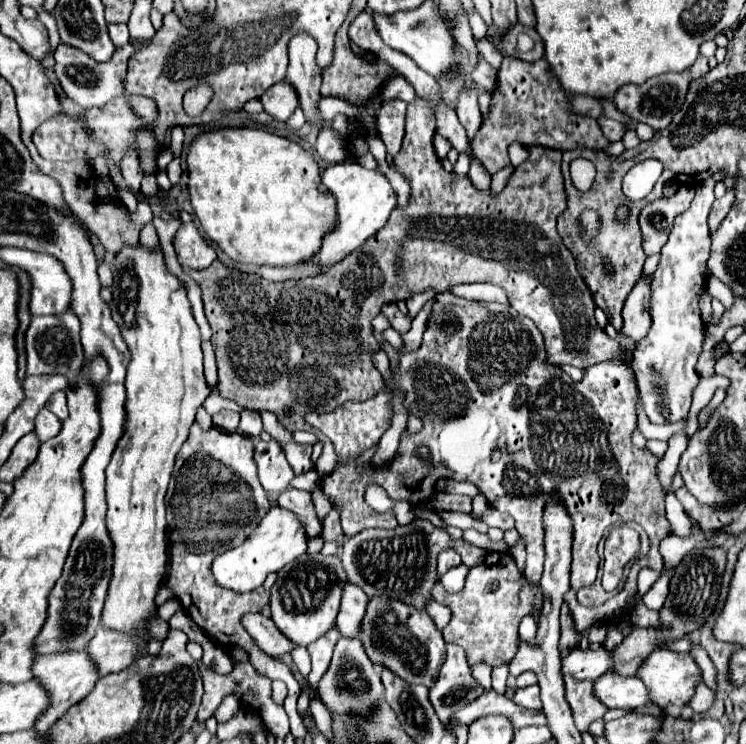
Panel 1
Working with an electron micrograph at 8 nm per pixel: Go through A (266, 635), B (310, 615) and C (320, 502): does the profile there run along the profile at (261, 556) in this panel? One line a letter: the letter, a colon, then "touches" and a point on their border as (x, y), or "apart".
A: apart
B: touches (291, 561)
C: apart

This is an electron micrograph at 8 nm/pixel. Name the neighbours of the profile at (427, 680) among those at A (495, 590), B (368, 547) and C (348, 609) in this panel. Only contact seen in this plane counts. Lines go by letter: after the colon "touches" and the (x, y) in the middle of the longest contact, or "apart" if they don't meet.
A: touches (443, 638)
B: touches (397, 599)
C: touches (363, 617)

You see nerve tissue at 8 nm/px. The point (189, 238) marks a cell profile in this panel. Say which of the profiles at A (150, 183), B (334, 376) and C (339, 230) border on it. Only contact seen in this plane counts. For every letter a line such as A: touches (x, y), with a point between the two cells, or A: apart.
A: apart
B: touches (200, 269)
C: apart

